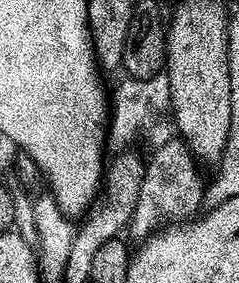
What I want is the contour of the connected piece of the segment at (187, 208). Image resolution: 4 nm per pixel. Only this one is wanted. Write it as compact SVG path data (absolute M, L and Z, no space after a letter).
M173 140L164 142L146 161L146 174L138 192L138 205L132 211L128 226L128 233L138 243L145 242L147 237L159 232L167 224L166 216L174 217L170 219L190 219L203 208L199 162L191 155L185 141Z

